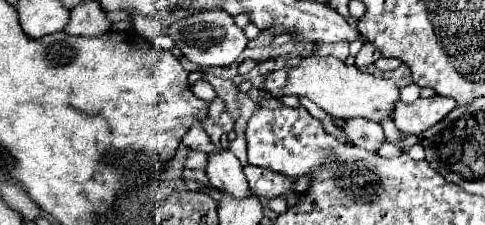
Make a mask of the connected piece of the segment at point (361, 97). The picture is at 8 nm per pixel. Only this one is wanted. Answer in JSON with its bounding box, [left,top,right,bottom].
[263,56,399,122]

